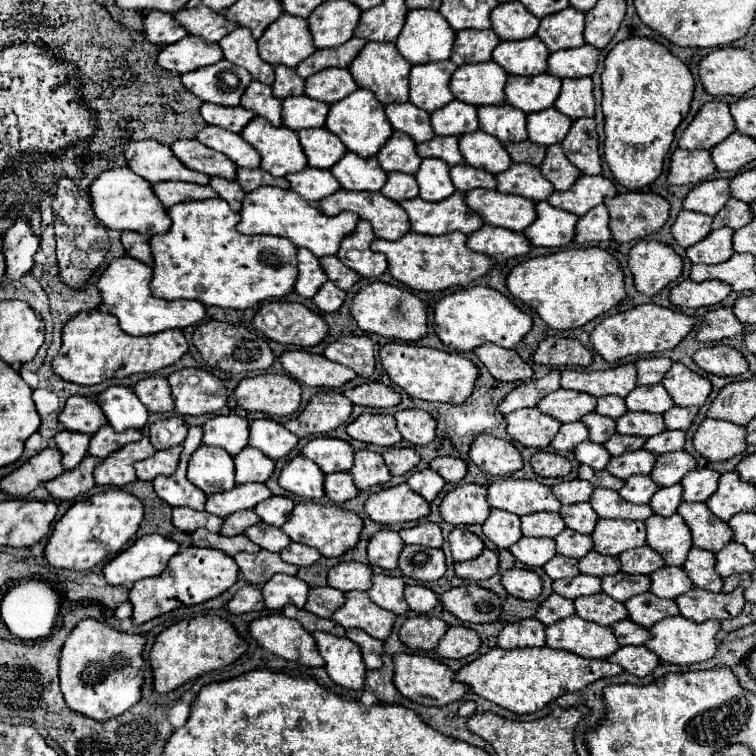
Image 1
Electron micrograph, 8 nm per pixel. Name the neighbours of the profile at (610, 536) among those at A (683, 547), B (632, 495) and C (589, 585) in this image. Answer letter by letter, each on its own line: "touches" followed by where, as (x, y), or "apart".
A: touches (645, 532)
B: apart
C: apart

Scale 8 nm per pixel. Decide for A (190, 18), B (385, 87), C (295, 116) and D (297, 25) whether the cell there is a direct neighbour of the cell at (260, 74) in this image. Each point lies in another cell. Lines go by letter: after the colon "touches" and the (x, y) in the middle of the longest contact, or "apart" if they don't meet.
A: touches (227, 34)
B: apart
C: apart
D: touches (261, 57)

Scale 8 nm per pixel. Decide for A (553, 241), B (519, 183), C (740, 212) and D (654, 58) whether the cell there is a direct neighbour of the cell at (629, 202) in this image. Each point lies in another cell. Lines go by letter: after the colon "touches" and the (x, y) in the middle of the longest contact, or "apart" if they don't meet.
A: apart
B: apart
C: apart
D: touches (636, 190)

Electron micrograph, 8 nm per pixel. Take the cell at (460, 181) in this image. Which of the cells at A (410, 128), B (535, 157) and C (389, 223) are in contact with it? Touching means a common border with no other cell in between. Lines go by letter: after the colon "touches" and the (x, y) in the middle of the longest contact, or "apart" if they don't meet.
A: apart
B: apart
C: apart

